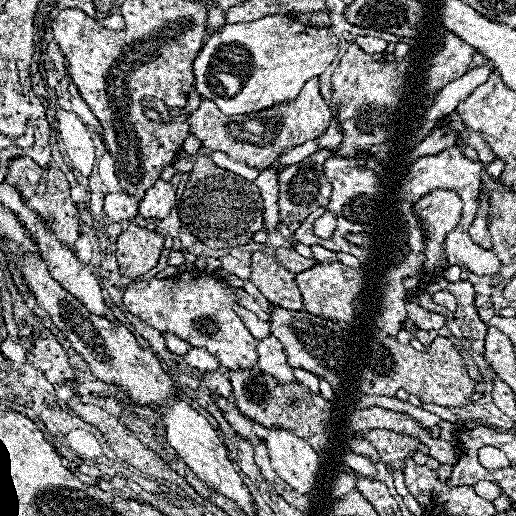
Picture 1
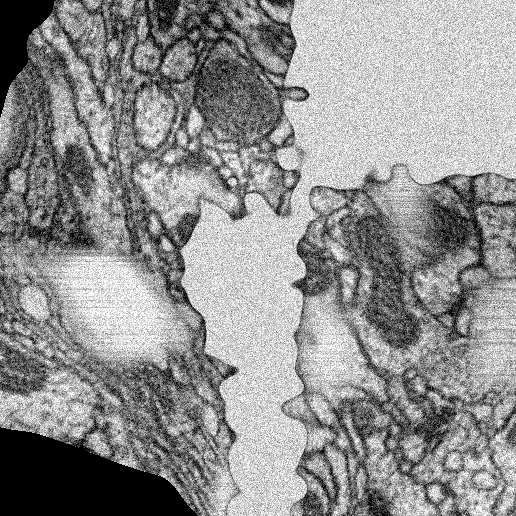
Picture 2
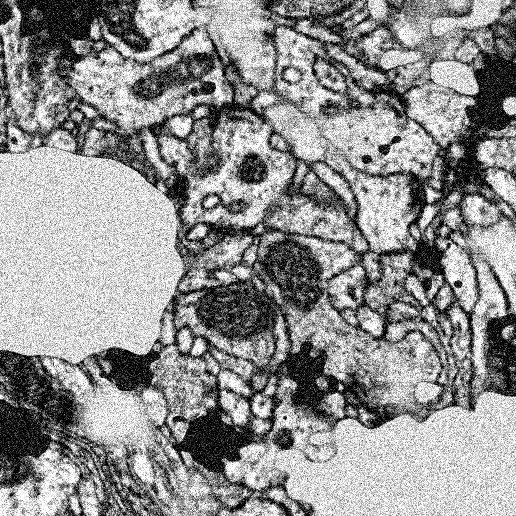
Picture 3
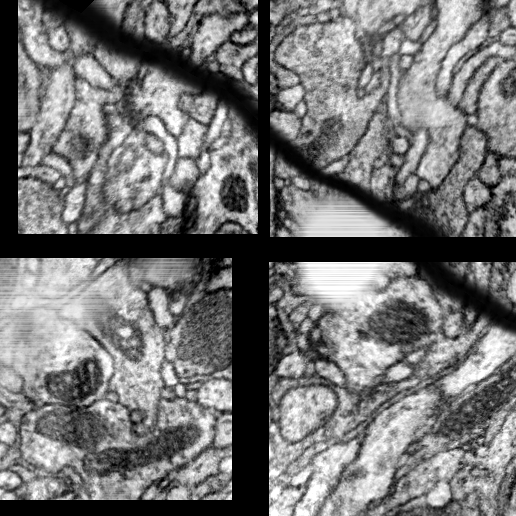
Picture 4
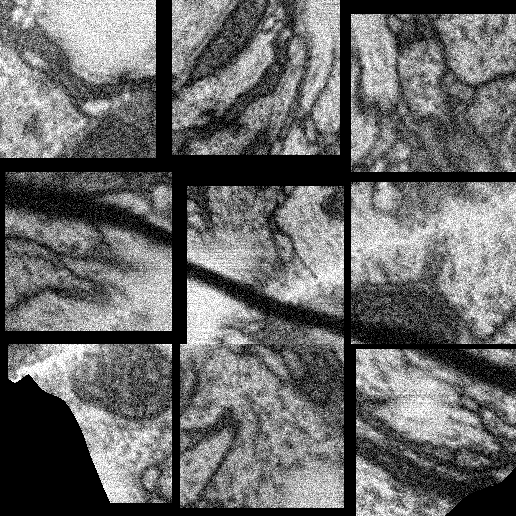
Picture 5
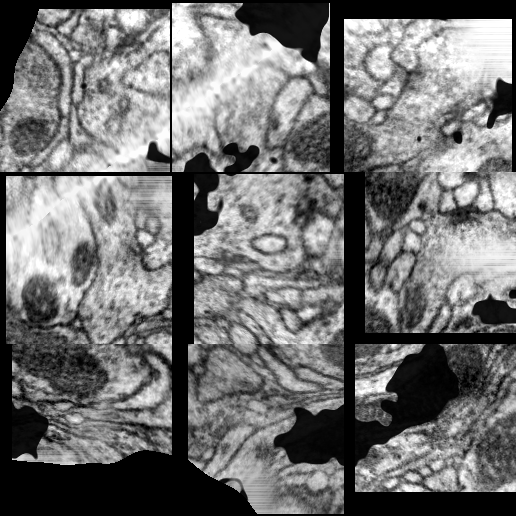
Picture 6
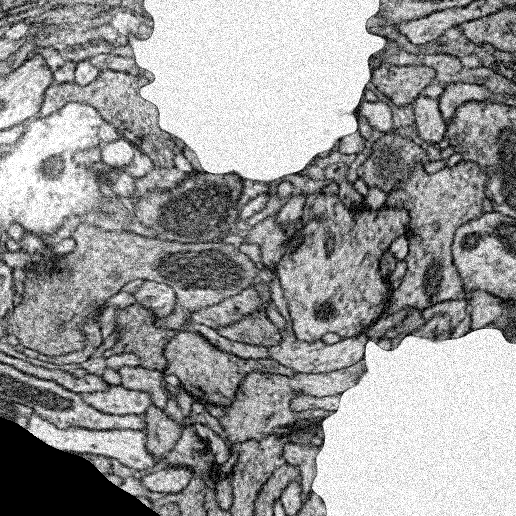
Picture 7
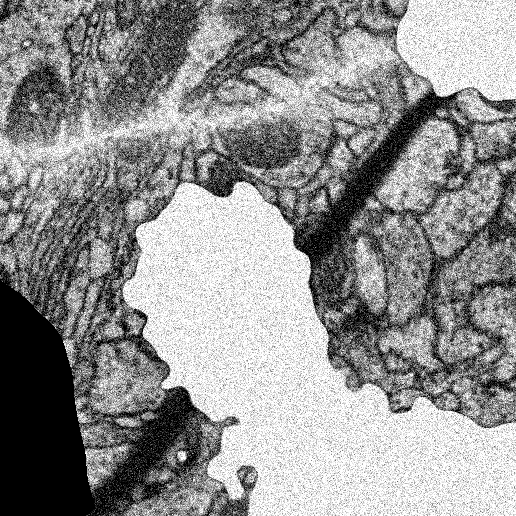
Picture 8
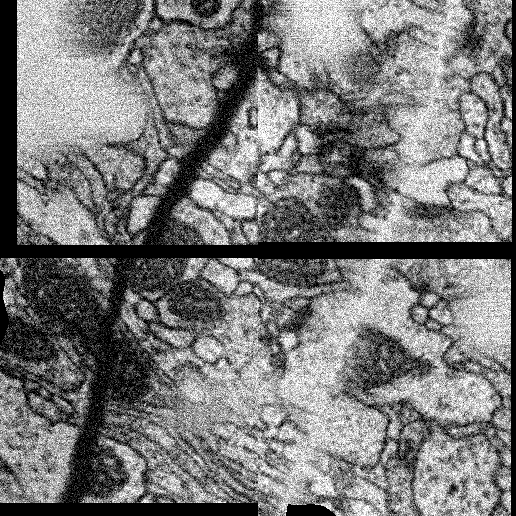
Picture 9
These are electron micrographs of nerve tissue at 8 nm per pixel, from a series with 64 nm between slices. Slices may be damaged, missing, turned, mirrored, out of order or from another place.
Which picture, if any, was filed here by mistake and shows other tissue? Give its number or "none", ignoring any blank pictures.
5

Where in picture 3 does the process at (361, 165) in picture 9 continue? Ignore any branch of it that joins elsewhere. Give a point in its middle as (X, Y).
(378, 296)

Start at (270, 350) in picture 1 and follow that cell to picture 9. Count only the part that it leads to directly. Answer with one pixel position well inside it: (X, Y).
(226, 280)

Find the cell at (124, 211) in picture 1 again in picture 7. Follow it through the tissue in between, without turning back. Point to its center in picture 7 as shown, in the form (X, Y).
(453, 96)

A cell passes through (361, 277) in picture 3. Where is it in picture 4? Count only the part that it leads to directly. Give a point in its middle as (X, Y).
(230, 189)

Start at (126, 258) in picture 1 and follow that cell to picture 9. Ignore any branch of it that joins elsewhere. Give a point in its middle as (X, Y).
(122, 167)

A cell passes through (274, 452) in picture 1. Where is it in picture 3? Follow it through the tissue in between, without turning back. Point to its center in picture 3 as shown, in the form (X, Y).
(156, 409)

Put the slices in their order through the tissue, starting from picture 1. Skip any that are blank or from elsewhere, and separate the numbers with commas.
1, 2, 4, 3, 7, 6, 8, 9

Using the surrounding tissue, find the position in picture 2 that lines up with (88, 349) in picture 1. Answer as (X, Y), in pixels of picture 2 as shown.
(79, 203)

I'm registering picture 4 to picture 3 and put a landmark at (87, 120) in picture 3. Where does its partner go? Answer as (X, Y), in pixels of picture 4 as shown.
(179, 381)

